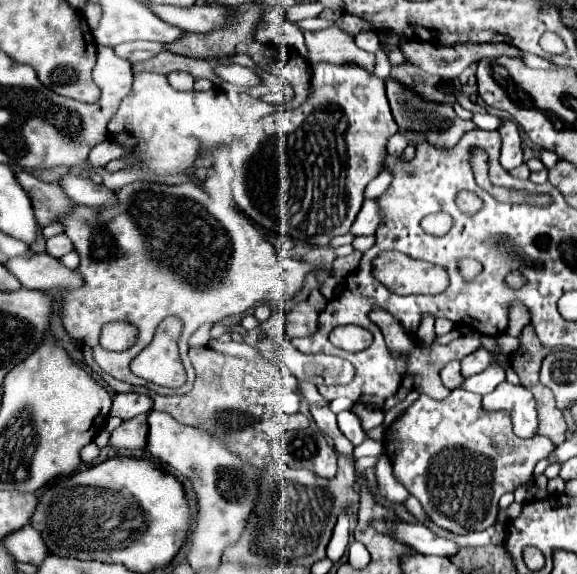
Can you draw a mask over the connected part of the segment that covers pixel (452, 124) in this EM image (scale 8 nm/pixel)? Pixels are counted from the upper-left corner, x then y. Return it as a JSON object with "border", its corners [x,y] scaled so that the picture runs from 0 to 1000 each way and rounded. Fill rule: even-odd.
{"border":[[[669,143],[669,160],[672,160],[672,178],[683,199],[683,209],[690,213],[693,226],[711,226],[718,233],[728,233],[731,240],[738,240],[742,247],[763,254],[763,258],[780,258],[787,254],[801,233],[815,230],[825,223],[825,216],[818,209],[801,209],[790,202],[790,195],[783,192],[783,185],[773,181],[749,181],[749,178],[735,178],[724,167],[718,167],[707,153],[700,153],[690,143]]]}

